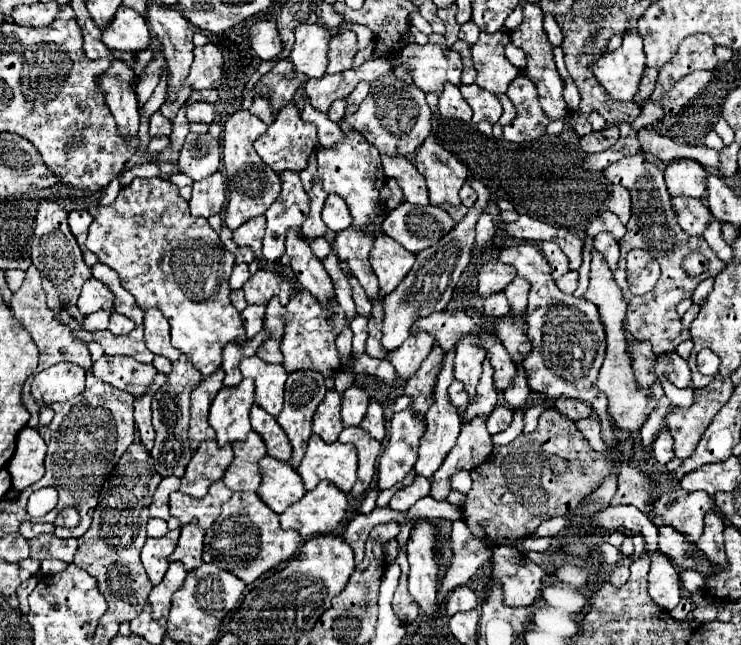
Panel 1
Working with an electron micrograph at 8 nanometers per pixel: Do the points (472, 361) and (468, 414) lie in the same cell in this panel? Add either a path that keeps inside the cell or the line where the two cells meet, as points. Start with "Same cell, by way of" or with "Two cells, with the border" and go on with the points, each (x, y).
Two cells, with the border (469, 401), (475, 399), (476, 388), (478, 387), (479, 379), (482, 373), (482, 364), (485, 355), (488, 354)

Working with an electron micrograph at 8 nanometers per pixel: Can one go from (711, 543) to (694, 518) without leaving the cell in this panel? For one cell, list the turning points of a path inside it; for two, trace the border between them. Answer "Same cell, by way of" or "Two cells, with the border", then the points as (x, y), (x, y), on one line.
Two cells, with the border (693, 545), (702, 537), (704, 529), (704, 518), (706, 517), (706, 514), (713, 512), (721, 517)

